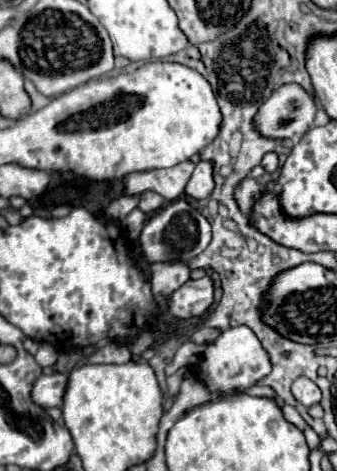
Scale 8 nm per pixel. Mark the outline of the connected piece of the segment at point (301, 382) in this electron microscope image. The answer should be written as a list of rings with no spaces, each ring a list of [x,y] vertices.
[[[297,377],[297,379],[293,381],[293,385],[291,385],[291,393],[293,393],[293,397],[295,397],[299,403],[303,403],[305,407],[311,407],[311,405],[315,405],[315,403],[321,401],[321,391],[319,391],[319,387],[317,387],[313,381],[309,381],[307,377]]]

